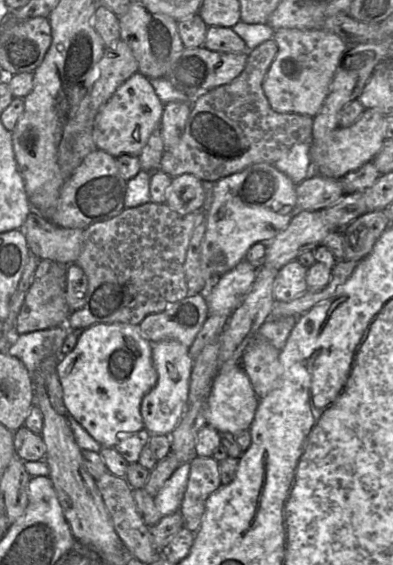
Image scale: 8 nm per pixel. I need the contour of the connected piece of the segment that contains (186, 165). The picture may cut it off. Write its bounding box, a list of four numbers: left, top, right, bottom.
[159,39,313,182]

